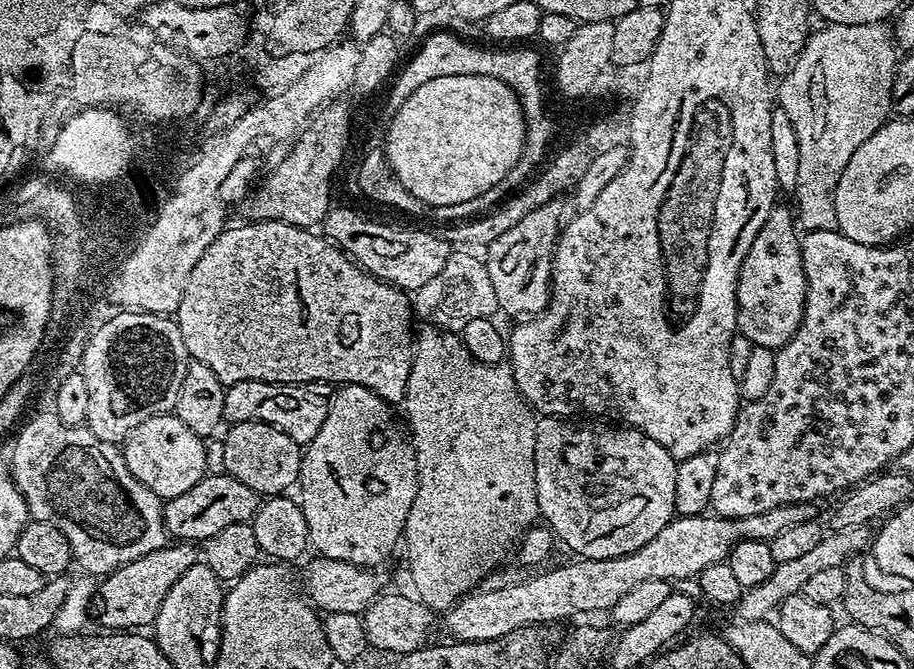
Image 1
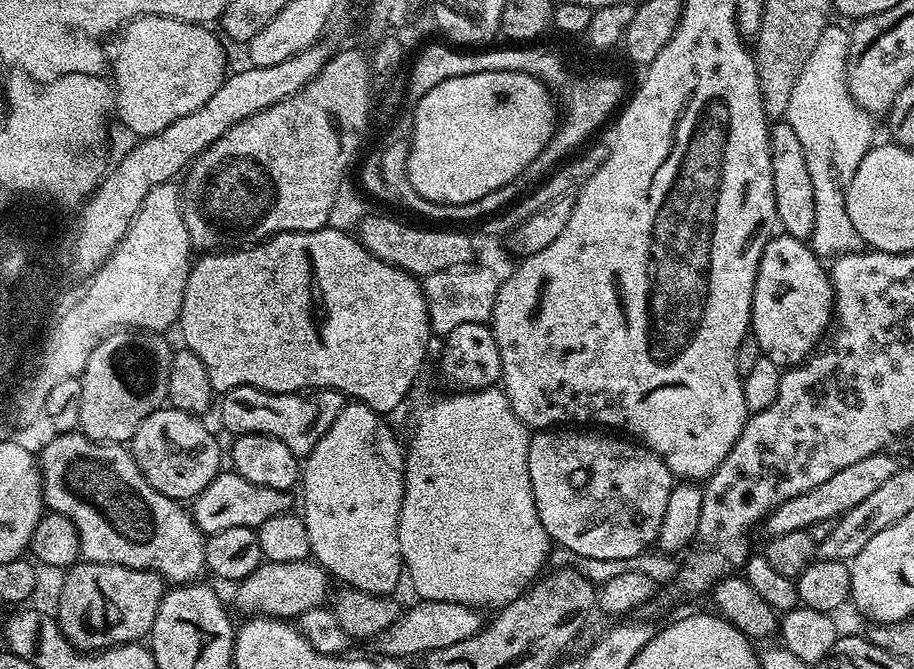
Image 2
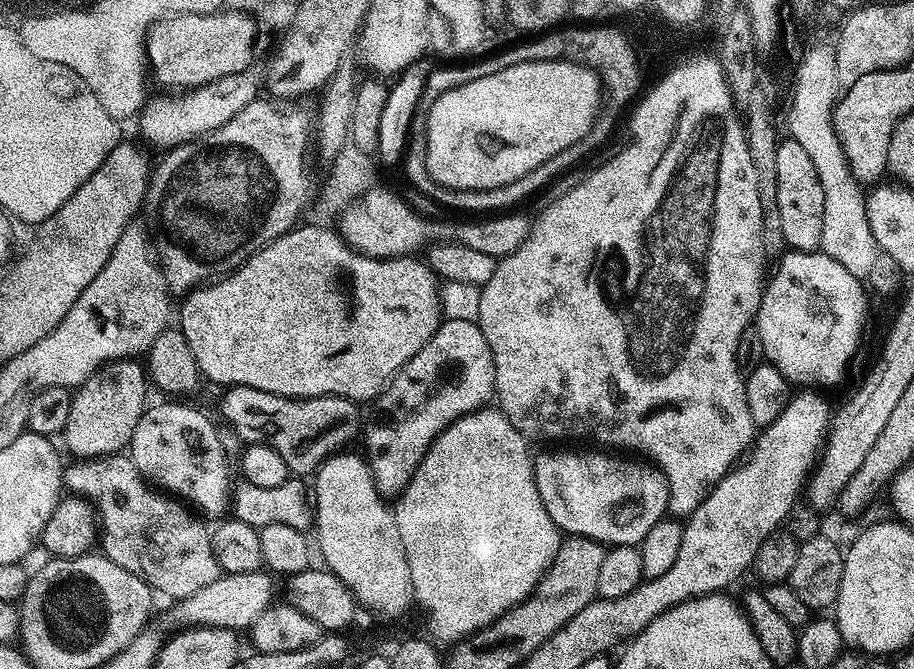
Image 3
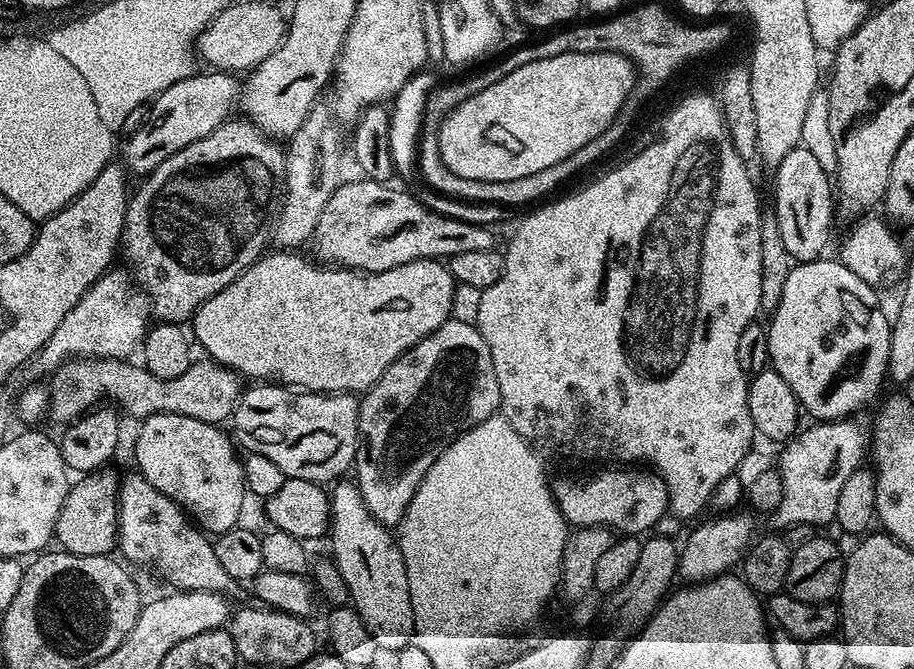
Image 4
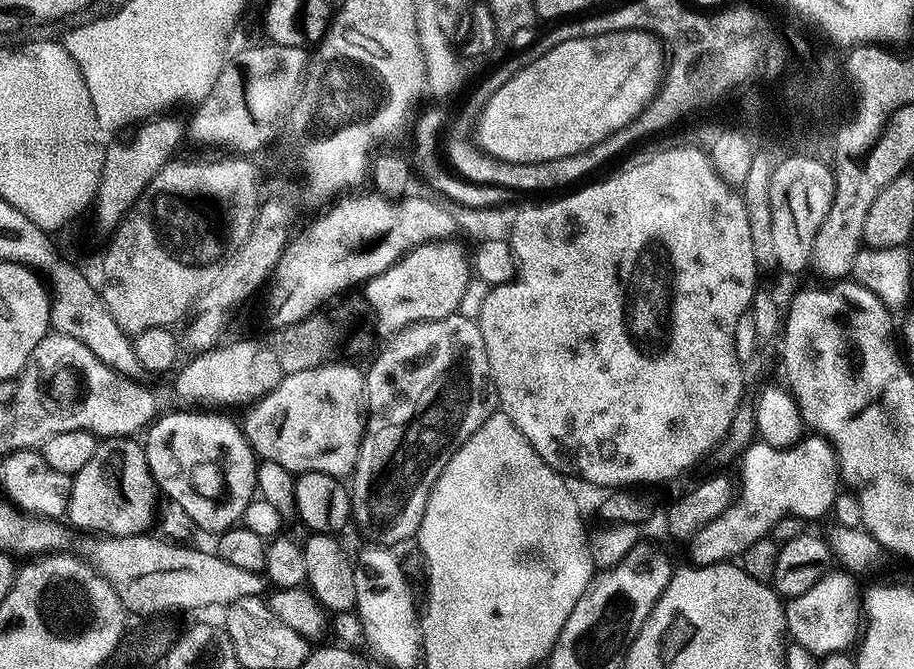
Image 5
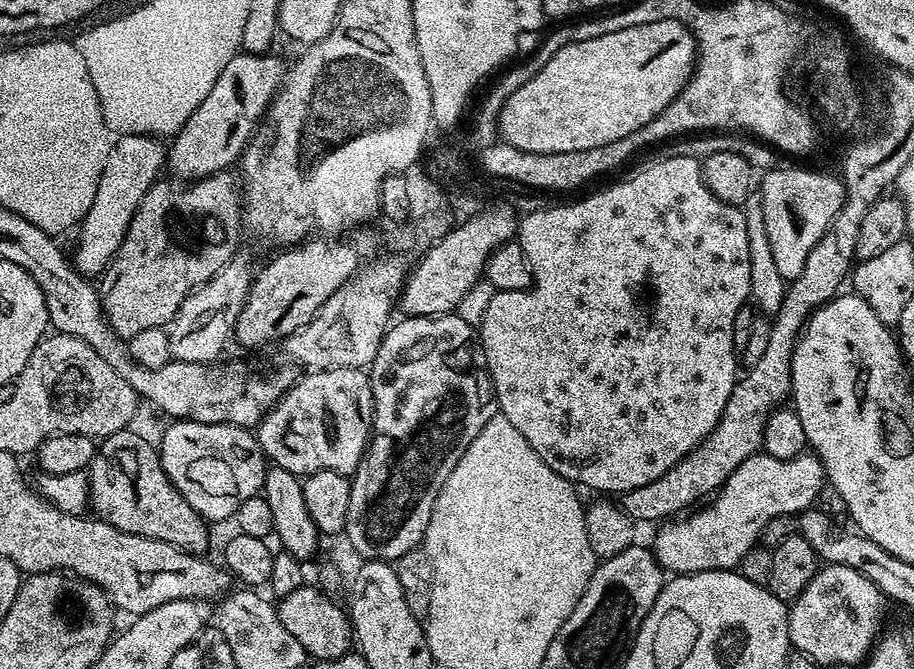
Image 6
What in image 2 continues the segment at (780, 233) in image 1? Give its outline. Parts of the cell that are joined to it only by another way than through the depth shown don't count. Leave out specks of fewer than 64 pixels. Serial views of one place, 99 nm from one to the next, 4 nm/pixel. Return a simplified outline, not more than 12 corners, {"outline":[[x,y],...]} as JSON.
{"outline":[[805,241],[762,250],[750,334],[787,370],[821,347],[832,281]]}

